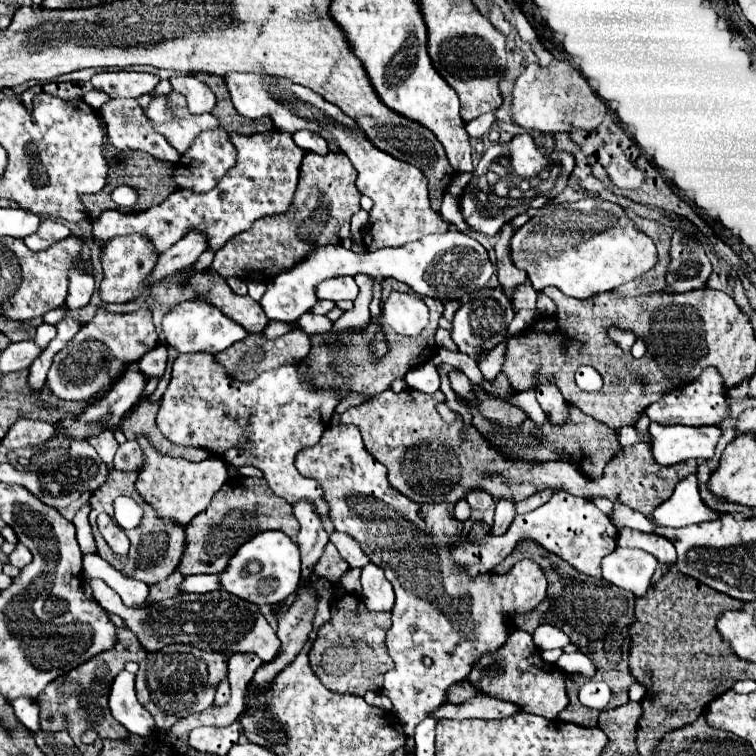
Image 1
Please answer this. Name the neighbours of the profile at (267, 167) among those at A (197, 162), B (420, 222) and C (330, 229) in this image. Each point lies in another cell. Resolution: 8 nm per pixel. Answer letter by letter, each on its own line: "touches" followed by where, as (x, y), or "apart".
A: touches (222, 177)
B: touches (282, 131)
C: touches (271, 214)

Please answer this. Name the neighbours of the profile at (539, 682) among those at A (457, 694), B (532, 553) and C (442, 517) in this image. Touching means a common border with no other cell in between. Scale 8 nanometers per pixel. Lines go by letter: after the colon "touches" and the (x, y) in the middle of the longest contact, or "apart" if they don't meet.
A: touches (473, 685)
B: touches (523, 629)
C: touches (489, 651)

